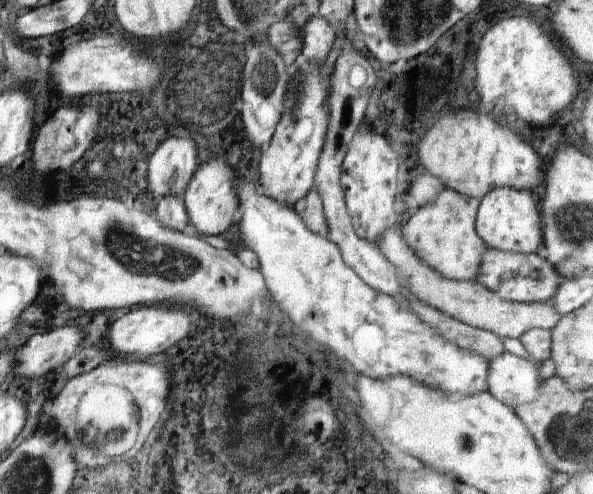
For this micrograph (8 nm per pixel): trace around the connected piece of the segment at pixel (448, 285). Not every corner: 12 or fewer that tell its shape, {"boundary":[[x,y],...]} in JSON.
{"boundary":[[401,224],[381,234],[406,292],[469,326],[519,339],[560,321],[552,300],[516,303],[422,262]]}

